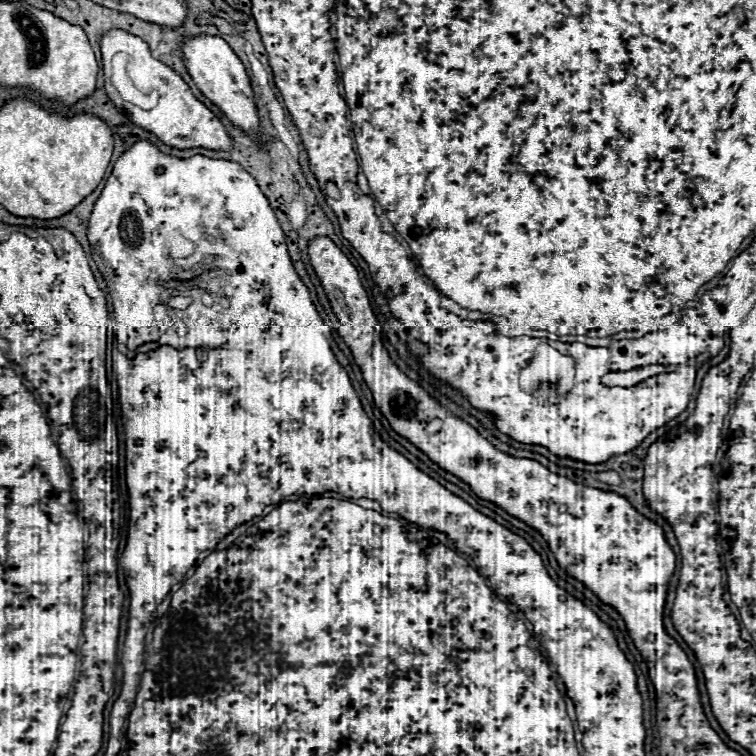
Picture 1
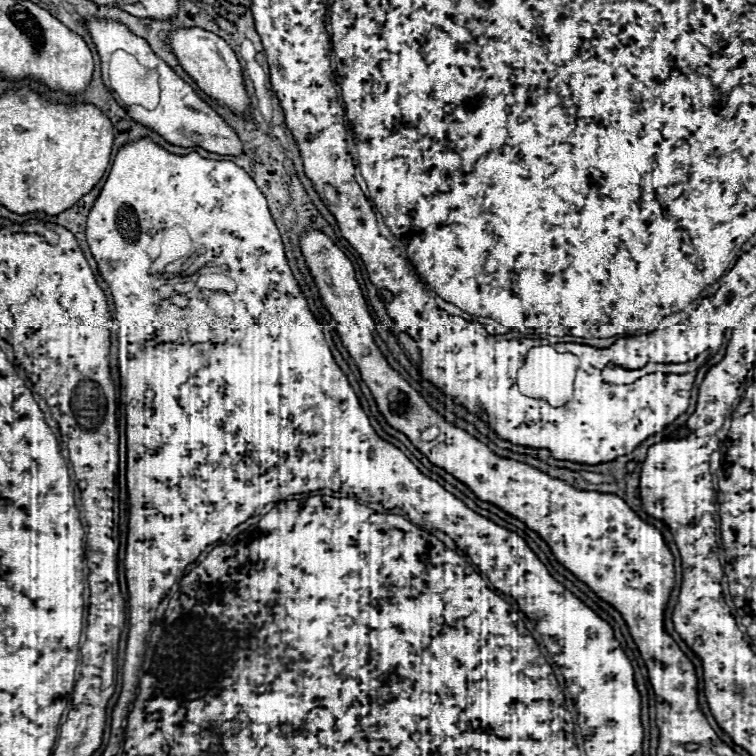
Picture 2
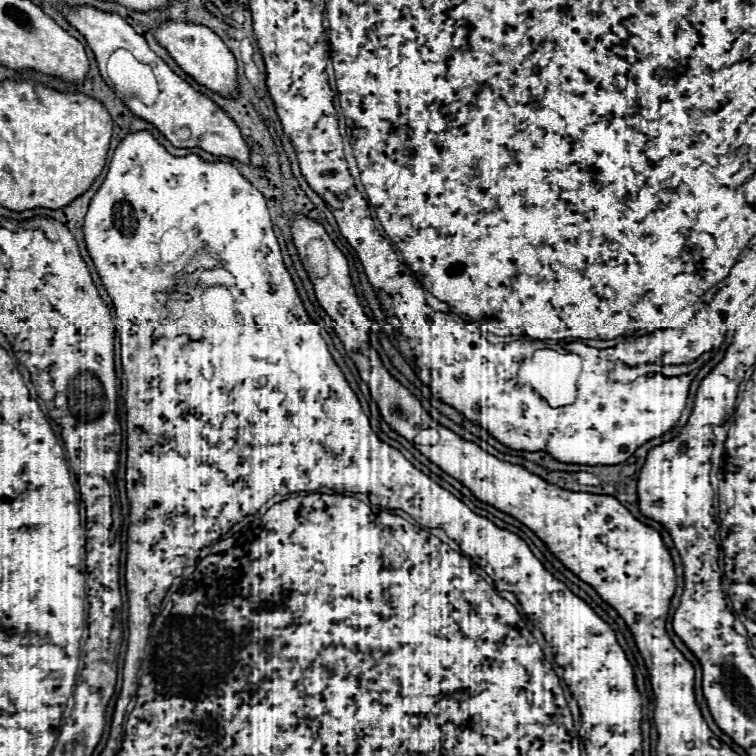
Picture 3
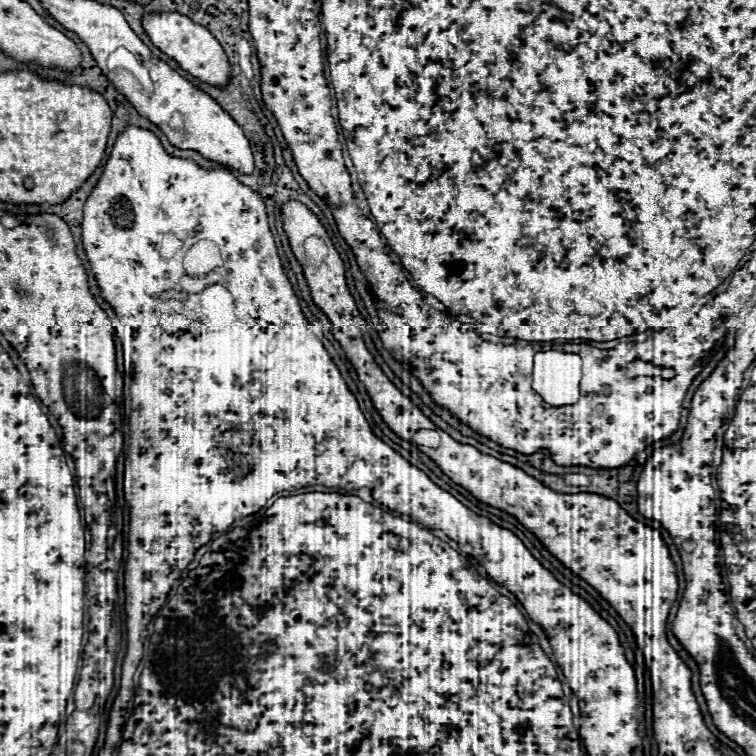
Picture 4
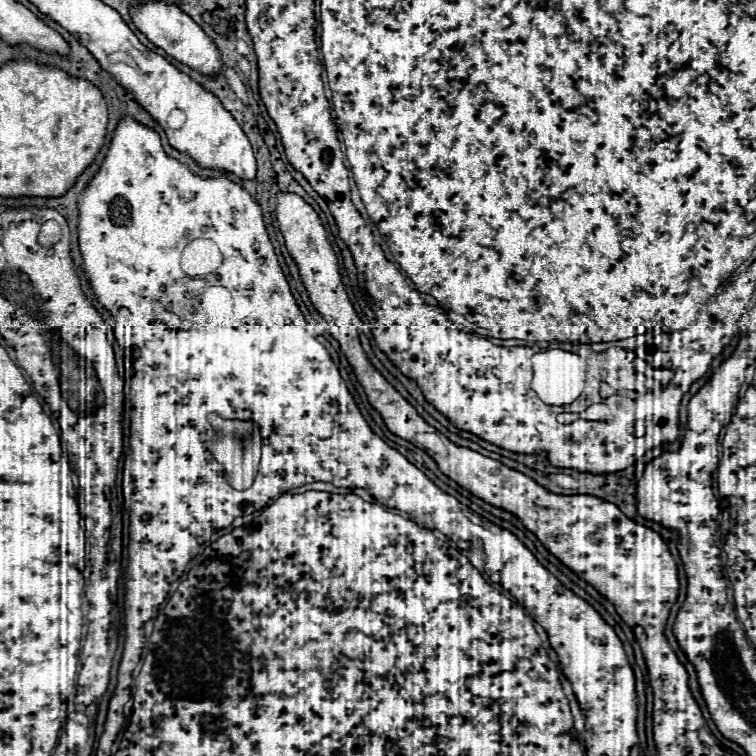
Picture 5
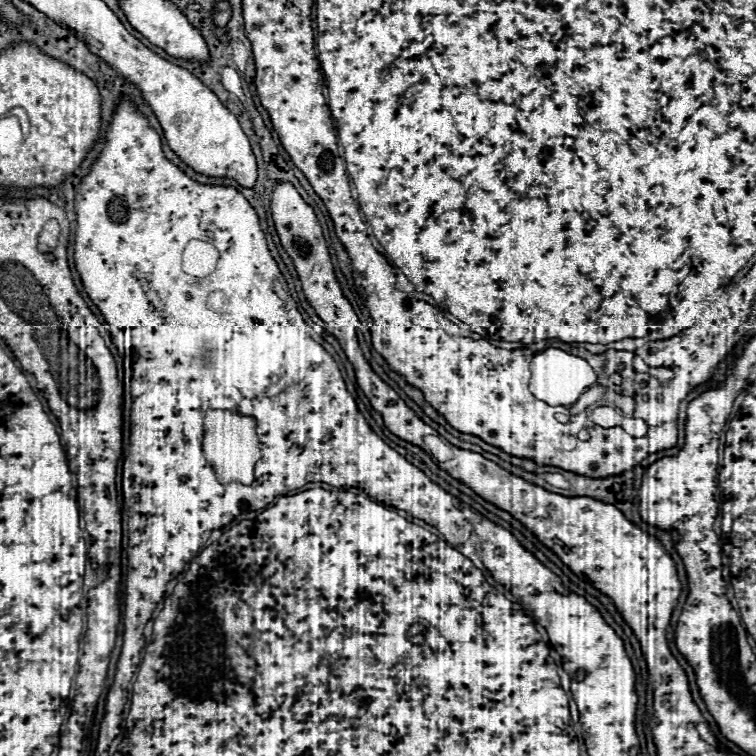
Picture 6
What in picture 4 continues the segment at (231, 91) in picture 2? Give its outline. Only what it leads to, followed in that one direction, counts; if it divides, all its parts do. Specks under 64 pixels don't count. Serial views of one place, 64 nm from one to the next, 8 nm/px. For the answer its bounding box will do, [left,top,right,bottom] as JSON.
[144,14,232,88]

